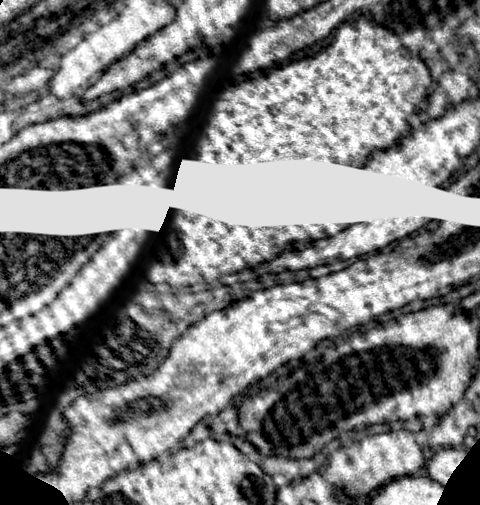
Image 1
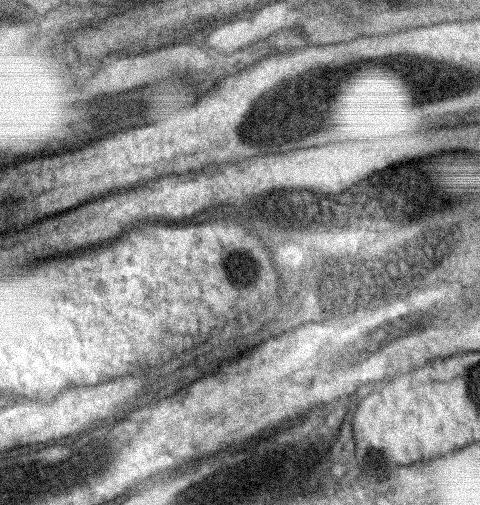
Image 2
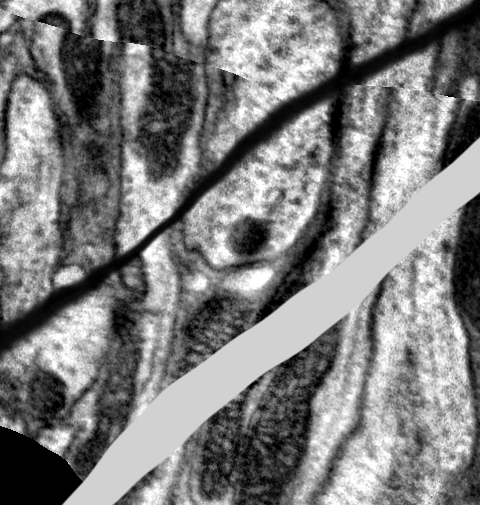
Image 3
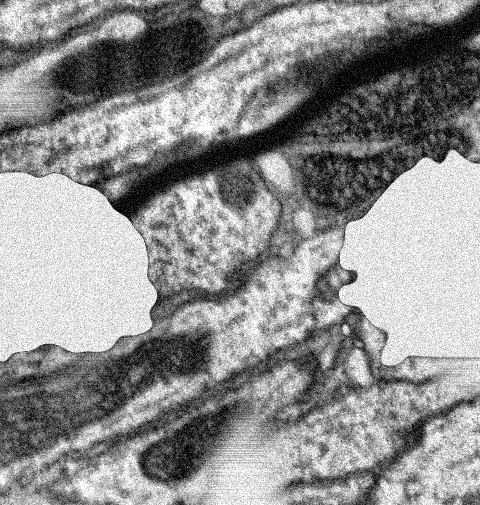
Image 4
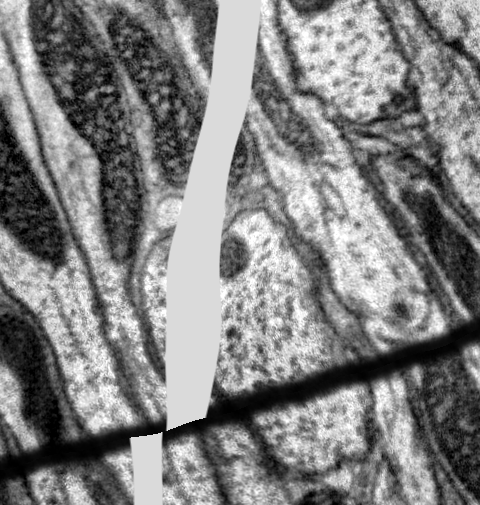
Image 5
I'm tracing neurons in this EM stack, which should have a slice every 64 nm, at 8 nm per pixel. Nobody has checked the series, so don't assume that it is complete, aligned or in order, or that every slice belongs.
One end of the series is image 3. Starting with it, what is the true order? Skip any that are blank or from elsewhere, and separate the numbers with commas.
3, 4, 5, 2, 1

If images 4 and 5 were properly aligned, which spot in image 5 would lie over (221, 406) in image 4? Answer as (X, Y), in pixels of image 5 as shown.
(447, 269)

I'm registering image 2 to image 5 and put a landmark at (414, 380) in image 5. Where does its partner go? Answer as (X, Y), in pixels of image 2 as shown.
(46, 450)

